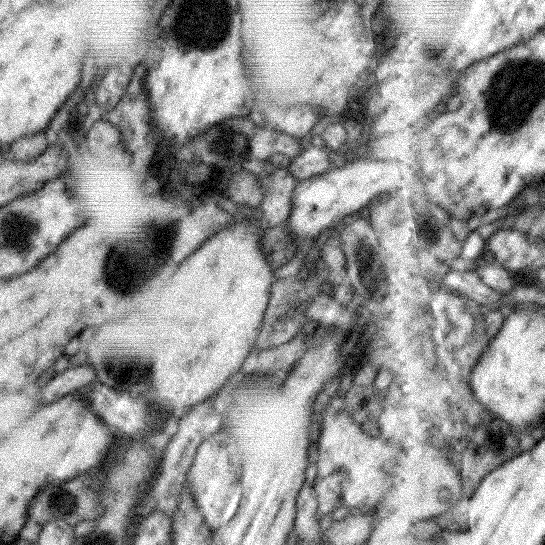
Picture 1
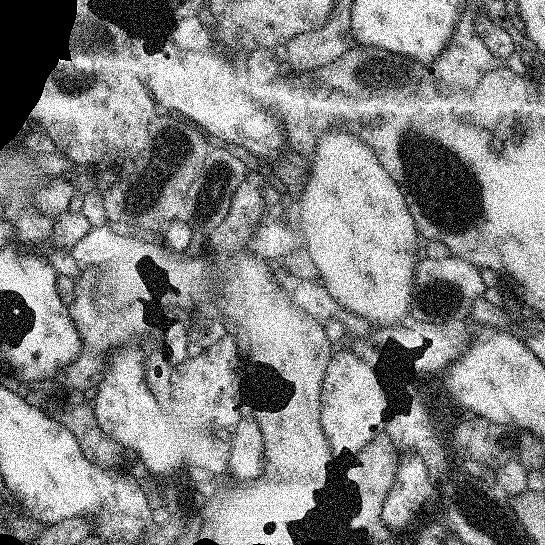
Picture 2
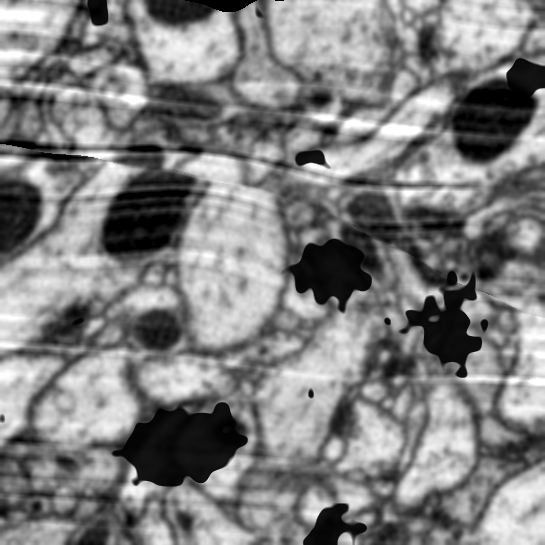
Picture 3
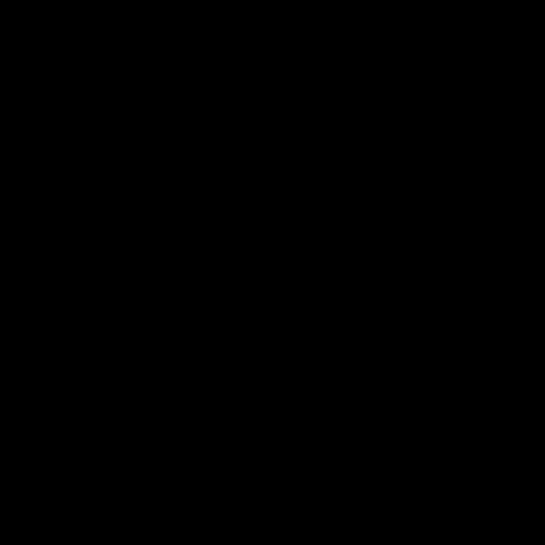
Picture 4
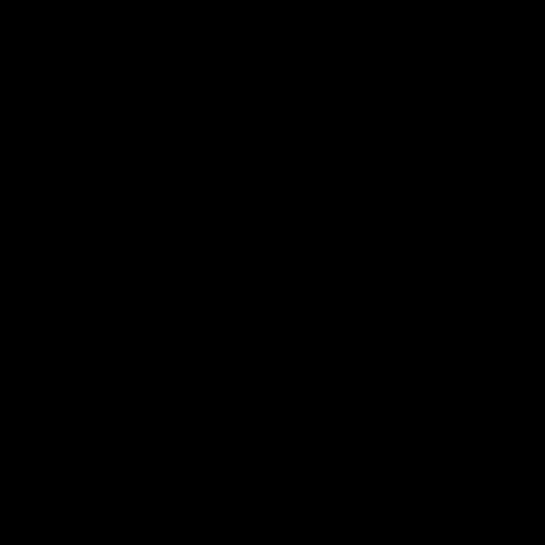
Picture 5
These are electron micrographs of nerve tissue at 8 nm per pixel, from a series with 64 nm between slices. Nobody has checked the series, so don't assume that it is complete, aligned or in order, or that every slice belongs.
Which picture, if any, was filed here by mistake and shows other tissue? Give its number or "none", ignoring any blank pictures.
none

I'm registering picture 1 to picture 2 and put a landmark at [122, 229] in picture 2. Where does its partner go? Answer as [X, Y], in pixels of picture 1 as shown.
[441, 264]

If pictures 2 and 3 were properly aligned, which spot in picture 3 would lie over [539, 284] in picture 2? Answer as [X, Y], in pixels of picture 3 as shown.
[46, 311]

